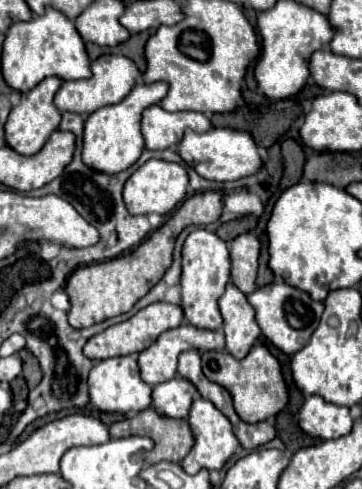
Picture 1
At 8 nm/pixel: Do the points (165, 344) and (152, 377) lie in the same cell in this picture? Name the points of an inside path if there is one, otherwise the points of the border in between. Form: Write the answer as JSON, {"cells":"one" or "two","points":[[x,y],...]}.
{"cells":"one","points":[[156,360]]}

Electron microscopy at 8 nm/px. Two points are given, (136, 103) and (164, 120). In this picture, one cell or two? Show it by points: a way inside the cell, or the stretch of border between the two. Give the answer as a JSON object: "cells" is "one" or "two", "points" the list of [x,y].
{"cells":"two","points":[[145,149],[144,136],[141,134],[141,118],[144,114],[144,111],[148,109],[148,107],[160,104]]}

